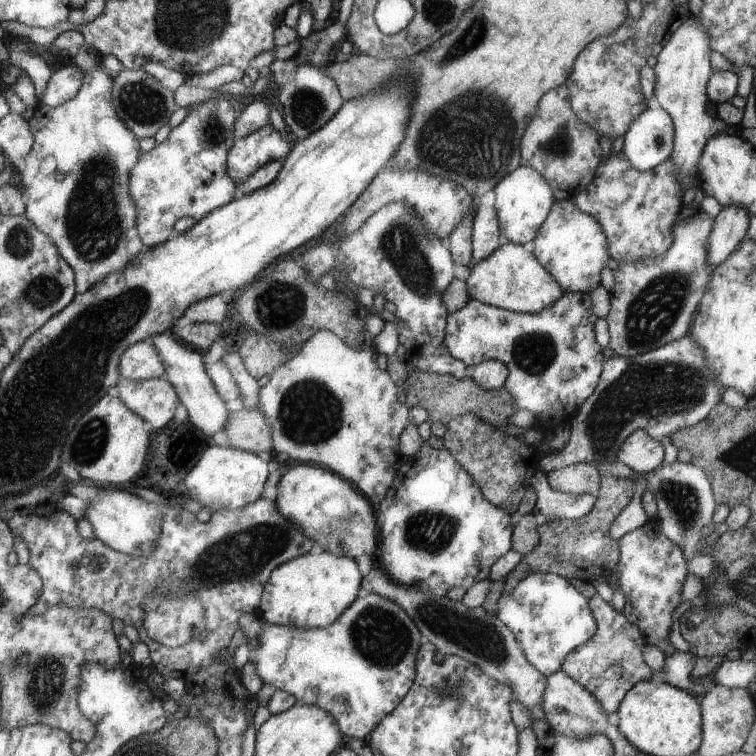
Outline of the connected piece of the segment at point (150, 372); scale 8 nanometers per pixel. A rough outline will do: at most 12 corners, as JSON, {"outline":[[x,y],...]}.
{"outline":[[150,340],[120,356],[127,379],[164,378],[165,361]]}

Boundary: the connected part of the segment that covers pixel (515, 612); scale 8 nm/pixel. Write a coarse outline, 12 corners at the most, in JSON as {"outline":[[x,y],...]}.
{"outline":[[530,573],[496,616],[546,678],[597,634],[566,577]]}

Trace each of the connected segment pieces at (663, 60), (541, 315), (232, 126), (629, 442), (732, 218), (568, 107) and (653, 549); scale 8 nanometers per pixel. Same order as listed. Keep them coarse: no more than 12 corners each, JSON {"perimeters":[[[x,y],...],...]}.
{"perimeters":[[[688,16],[658,53],[653,102],[673,117],[686,190],[709,140],[711,38]],[[588,293],[537,313],[476,299],[444,342],[544,432],[570,426],[605,368]],[[220,95],[188,107],[130,171],[148,249],[182,217],[238,198],[238,119]],[[638,429],[616,460],[645,475],[662,466],[664,447]],[[722,207],[709,236],[709,265],[723,263],[745,239],[751,212]],[[549,90],[521,138],[521,164],[574,195],[596,182],[601,134]],[[656,517],[619,538],[624,615],[668,657],[689,576]]]}

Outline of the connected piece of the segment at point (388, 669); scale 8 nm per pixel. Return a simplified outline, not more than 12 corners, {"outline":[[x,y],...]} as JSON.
{"outline":[[398,603],[330,626],[265,622],[263,684],[366,739],[409,694],[423,644]]}

